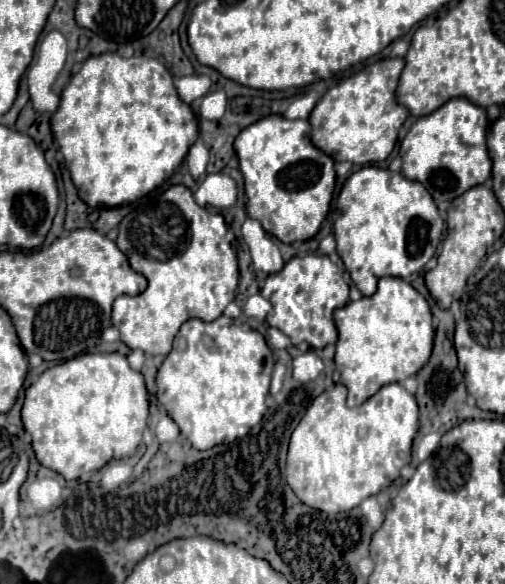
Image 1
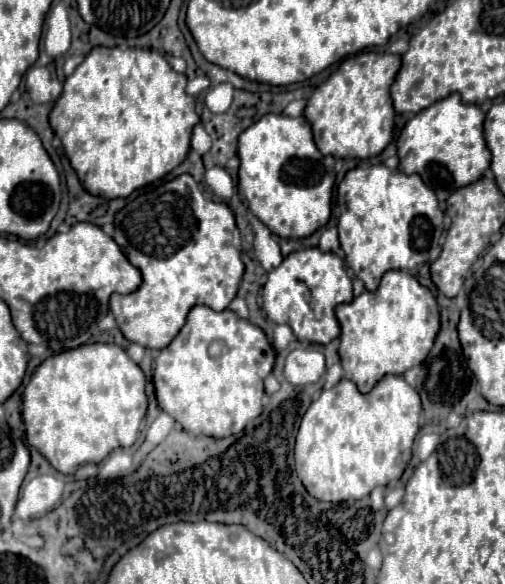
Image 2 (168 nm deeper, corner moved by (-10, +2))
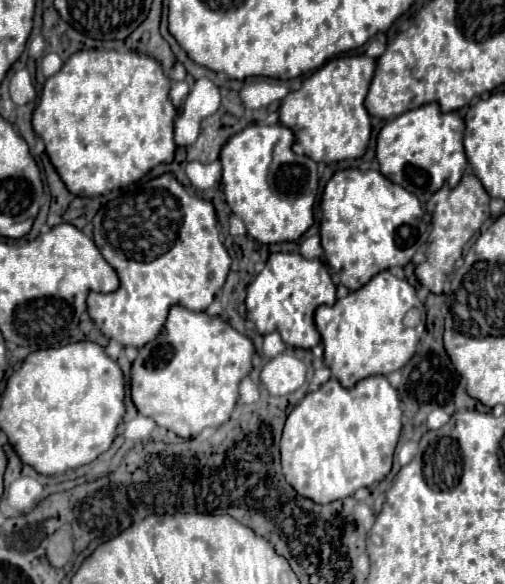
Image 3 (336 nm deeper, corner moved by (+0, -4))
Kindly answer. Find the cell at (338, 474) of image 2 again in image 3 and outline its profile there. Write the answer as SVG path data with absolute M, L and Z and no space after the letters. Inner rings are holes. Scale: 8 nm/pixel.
M374 375L358 381L354 387L344 389L338 379L330 377L320 389L308 393L288 415L284 433L280 439L282 473L286 481L298 491L298 495L312 499L314 503L330 503L354 495L360 487L370 487L382 481L392 469L392 455L402 429L402 409L396 389L384 375Z

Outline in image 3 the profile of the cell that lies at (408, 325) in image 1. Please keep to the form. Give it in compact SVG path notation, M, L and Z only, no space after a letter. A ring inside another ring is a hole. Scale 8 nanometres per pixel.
M382 271L374 275L370 283L358 291L350 291L334 305L318 307L314 323L322 335L324 365L342 387L354 387L364 377L388 375L410 361L418 337L426 331L426 311L423 302L416 297L416 289L406 279Z

